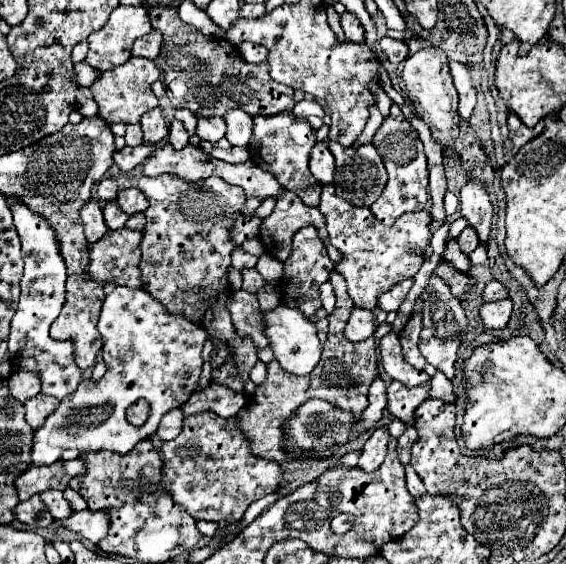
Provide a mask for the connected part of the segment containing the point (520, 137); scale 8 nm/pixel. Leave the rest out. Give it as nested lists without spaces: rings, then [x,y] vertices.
[[[508,116],[508,128],[510,128],[510,138],[512,138],[514,146],[520,148],[544,130],[544,122],[538,122],[534,128],[524,128],[524,124],[520,124],[520,120],[516,120],[516,116]]]

